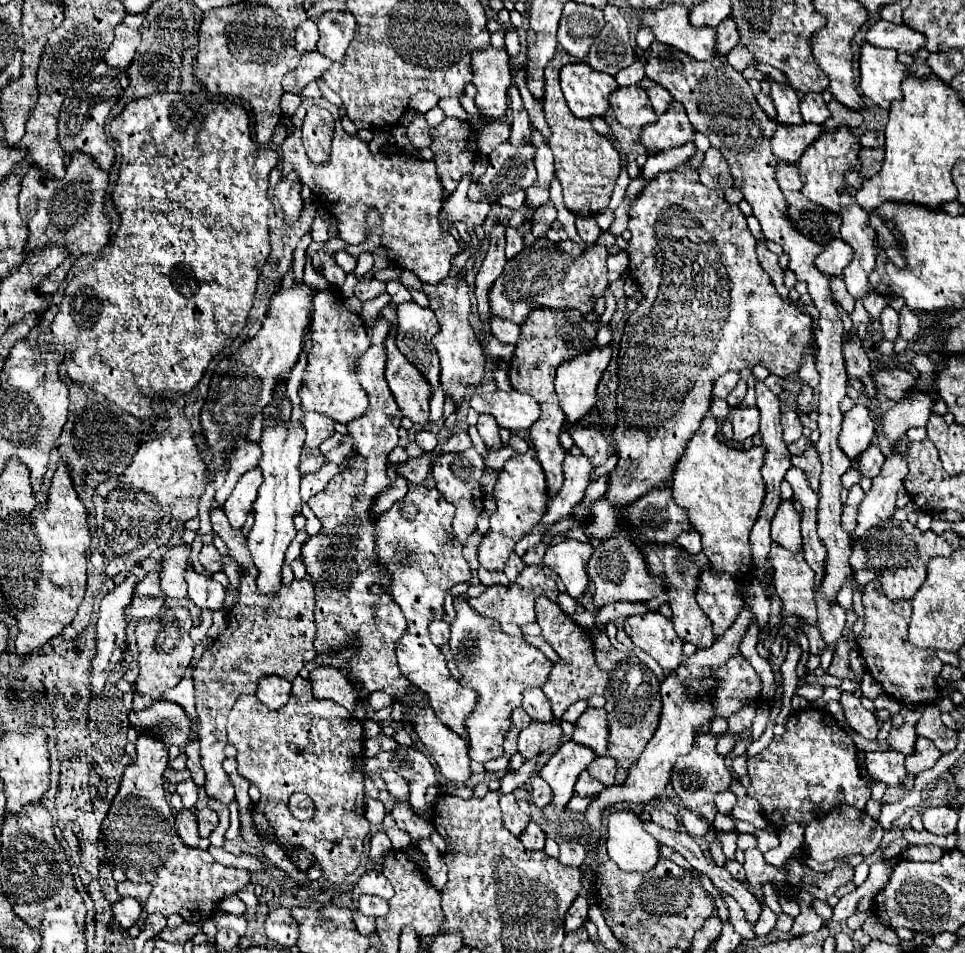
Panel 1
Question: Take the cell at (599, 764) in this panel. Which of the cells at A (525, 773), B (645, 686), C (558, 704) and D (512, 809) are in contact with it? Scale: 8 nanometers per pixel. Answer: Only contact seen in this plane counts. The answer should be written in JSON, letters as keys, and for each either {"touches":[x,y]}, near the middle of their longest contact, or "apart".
{"A":"apart","B":{"touches":[615,766]},"C":"apart","D":"apart"}

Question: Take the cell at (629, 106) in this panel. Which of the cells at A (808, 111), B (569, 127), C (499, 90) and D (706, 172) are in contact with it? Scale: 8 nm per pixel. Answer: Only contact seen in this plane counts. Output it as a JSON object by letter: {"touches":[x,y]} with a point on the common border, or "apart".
{"A":"apart","B":"apart","C":"apart","D":"apart"}

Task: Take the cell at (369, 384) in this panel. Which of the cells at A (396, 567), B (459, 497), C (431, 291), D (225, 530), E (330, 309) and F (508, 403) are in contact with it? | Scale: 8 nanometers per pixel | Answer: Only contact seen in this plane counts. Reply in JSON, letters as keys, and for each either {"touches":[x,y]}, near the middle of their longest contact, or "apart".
{"A":{"touches":[389,599]},"B":"apart","C":"apart","D":{"touches":[313,612]},"E":{"touches":[359,380]},"F":"apart"}

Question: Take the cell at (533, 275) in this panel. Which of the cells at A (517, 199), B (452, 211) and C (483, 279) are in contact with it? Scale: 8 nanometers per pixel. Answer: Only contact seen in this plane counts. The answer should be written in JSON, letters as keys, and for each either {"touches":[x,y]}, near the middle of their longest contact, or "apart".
{"A":"apart","B":"apart","C":{"touches":[491,288]}}

